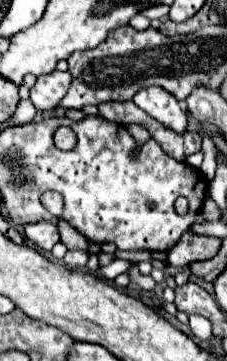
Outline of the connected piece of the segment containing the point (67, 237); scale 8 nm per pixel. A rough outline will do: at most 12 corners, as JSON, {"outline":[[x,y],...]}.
{"outline":[[65,220],[59,224],[61,242],[69,250],[85,250],[87,240]]}

